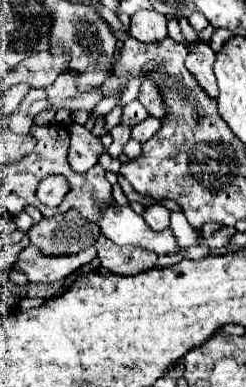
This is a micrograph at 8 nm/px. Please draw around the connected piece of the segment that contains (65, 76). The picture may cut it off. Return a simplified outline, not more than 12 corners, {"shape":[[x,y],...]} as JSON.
{"shape":[[76,72],[48,88],[54,108],[92,112],[102,92],[76,92]]}

